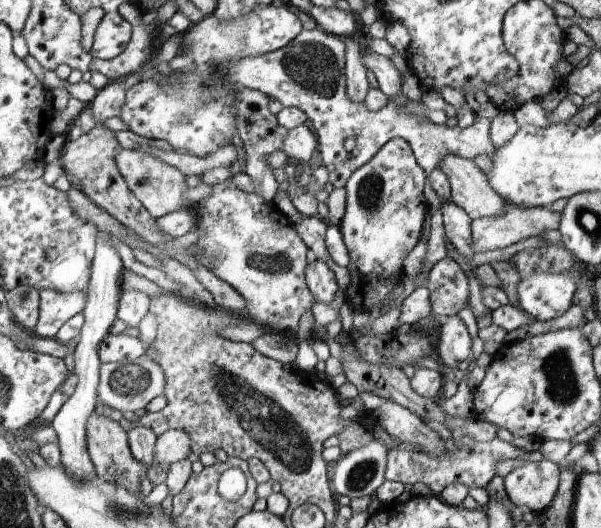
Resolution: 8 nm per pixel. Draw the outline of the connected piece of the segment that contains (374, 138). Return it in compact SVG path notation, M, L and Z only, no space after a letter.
M316 27L313 30L303 29L288 46L264 55L232 54L224 65L218 65L218 69L224 73L224 79L232 89L256 89L280 101L284 108L298 107L308 115L308 127L317 136L322 163L328 169L329 182L335 188L345 187L354 171L369 162L390 139L402 137L408 140L426 172L426 197L432 216L440 208L441 201L432 189L428 175L441 165L446 155L473 160L486 154L492 159L498 148L494 147L488 135L491 119L477 118L472 126L462 129L458 125L448 127L432 120L426 121L418 115L414 117L414 113L406 113L390 102L377 112L370 111L366 104L354 103L349 98L345 83L345 54L343 38Z

